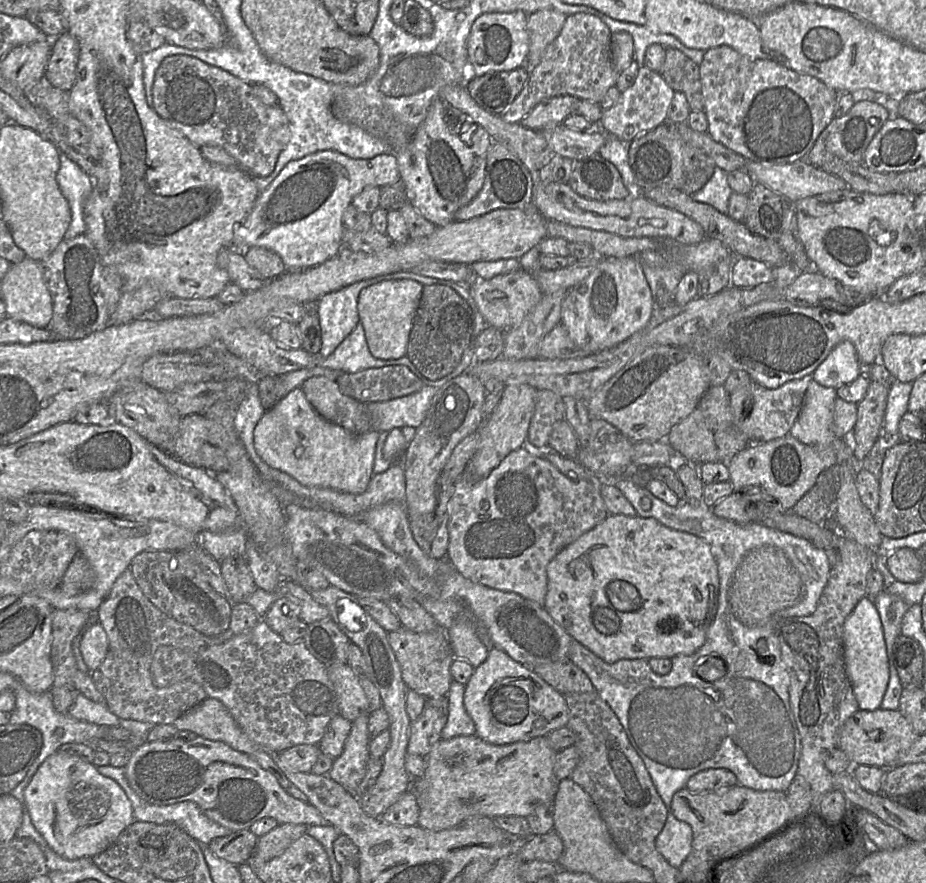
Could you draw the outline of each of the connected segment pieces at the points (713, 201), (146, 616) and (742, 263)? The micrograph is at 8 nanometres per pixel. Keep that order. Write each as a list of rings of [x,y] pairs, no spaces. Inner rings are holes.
[[[716,166],[710,180],[691,197],[696,202],[708,204],[720,213],[726,214],[732,192],[728,183],[728,172]]]
[[[130,568],[117,578],[109,595],[100,605],[97,622],[107,633],[109,647],[104,661],[91,672],[91,677],[104,696],[109,710],[118,718],[173,724],[182,714],[208,697],[200,684],[189,680],[162,688],[154,685],[150,665],[160,646],[197,651],[207,644],[205,635],[167,616],[154,606],[138,586]]]
[[[735,257],[731,268],[730,286],[753,288],[774,281],[774,270],[764,262],[743,257]]]

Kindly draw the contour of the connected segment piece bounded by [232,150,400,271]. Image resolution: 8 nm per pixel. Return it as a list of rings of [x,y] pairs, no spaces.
[[[324,150],[290,161],[261,191],[248,216],[235,228],[232,247],[242,252],[250,247],[272,250],[284,262],[286,271],[318,266],[343,247],[342,216],[352,199],[367,187],[382,187],[399,180],[394,153],[354,159]]]

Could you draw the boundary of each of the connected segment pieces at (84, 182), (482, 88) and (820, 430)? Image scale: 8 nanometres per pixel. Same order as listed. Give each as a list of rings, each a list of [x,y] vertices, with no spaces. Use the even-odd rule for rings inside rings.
[[[60,152],[56,181],[71,210],[71,222],[64,239],[85,234],[84,205],[93,188],[93,179],[66,154]]]
[[[521,66],[511,71],[468,76],[465,87],[471,98],[482,109],[496,116],[501,116],[519,95],[528,77],[528,68]]]
[[[811,381],[806,390],[800,414],[789,435],[811,446],[829,445],[835,439],[832,424],[837,390]]]

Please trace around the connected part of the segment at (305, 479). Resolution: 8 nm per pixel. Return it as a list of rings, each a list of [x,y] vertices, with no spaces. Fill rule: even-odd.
[[[295,388],[271,409],[265,411],[254,429],[253,440],[256,453],[267,465],[289,474],[302,485],[358,494],[367,489],[373,476],[379,436],[380,432],[375,430],[360,434],[352,433],[325,420],[309,403],[302,388]]]

